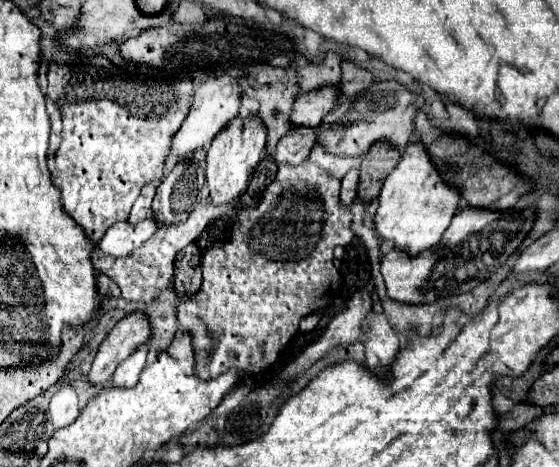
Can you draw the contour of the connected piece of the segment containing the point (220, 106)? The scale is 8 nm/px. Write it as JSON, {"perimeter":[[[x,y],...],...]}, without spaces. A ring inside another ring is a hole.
{"perimeter":[[[228,75],[216,77],[212,81],[204,81],[202,85],[196,87],[196,95],[194,95],[194,103],[190,107],[188,117],[184,119],[180,131],[176,133],[174,141],[172,141],[172,151],[166,159],[168,167],[172,167],[174,163],[178,163],[180,159],[188,159],[192,157],[192,153],[196,149],[202,149],[204,145],[208,145],[214,135],[218,135],[218,131],[238,115],[238,107],[240,107],[240,85],[238,79],[232,79]]]}

